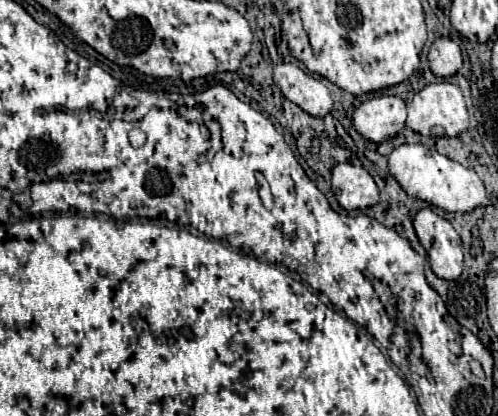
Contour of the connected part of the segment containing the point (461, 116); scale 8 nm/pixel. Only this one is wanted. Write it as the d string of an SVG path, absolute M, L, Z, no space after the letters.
M449 81L431 83L425 89L421 89L413 101L407 105L407 127L413 129L419 135L431 135L431 137L453 137L467 129L469 117L465 111L465 99L457 85Z

